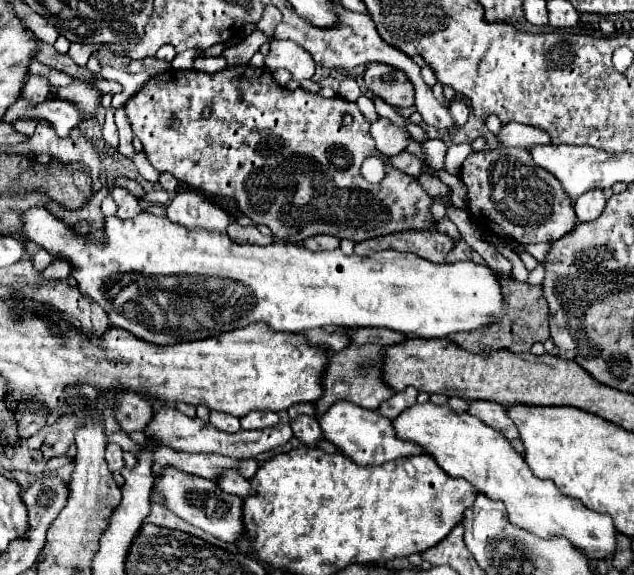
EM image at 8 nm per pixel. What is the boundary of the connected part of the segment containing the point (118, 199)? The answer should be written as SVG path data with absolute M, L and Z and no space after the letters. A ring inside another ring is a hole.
M113 187L111 197L115 199L115 203L117 203L117 207L119 207L119 209L117 209L117 217L121 217L121 219L131 219L131 217L135 217L139 211L156 215L156 205L145 210L141 209L141 207L139 207L139 199L133 197L133 195L131 195L127 189L123 189L123 187Z

